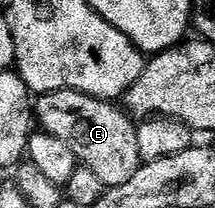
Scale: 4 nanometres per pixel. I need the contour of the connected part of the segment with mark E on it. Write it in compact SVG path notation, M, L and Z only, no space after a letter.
M57 90L37 99L36 122L45 133L56 136L56 140L64 140L79 163L92 168L107 188L132 180L142 167L144 159L140 150L139 123L113 101L93 98L75 90Z

